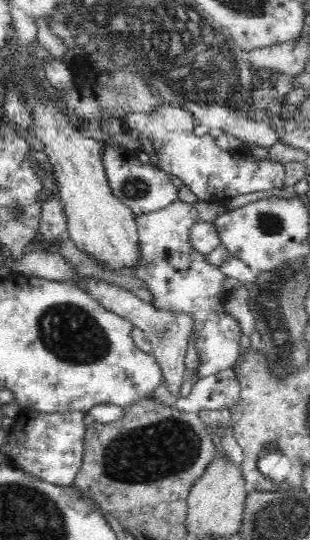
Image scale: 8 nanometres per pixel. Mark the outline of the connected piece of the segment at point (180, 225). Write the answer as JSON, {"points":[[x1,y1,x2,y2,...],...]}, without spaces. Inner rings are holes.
{"points":[[181,199,173,201,161,210,148,212,143,215,136,215,136,225,138,228,138,237,140,244,140,263,134,268,134,274,139,280,143,280,147,290,152,294,152,304,167,312,188,312,193,315,194,330,198,335,195,349,199,356,199,379,217,374,217,372,233,369,239,361,240,347,239,341,242,331,239,322,223,312,225,301,231,294,223,293,223,284,225,284,225,273,220,267,210,264,205,255,199,254,191,246,191,237,189,234,191,228,200,221,199,212,193,203,185,203]]}

